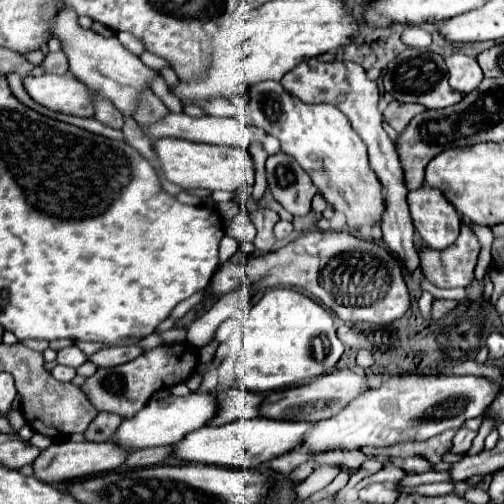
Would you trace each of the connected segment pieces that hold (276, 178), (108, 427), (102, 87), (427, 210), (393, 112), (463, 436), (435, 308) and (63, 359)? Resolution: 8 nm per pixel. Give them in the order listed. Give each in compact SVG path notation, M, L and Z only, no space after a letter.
M286 153L270 155L266 179L272 197L292 215L308 215L312 197L318 193L306 171Z
M98 413L96 415L96 419L88 425L88 429L86 429L86 433L84 433L84 437L88 439L88 441L108 441L110 437L112 437L112 433L118 429L118 425L120 425L120 421L122 421L122 417L120 415L114 415L114 413Z
M70 7L58 9L58 13L52 17L50 23L52 35L60 39L62 51L66 53L70 71L76 75L76 79L80 79L94 91L100 91L100 95L110 99L120 109L122 115L132 115L138 95L148 87L148 81L156 75L156 71L146 67L134 53L124 49L116 35L102 37L92 29L82 29L78 25L76 11Z
M422 185L408 191L408 207L416 233L434 249L452 245L460 233L460 217L454 205L436 187Z
M392 101L388 103L388 107L384 109L384 119L390 123L392 129L396 129L398 133L410 123L410 119L416 115L416 113L422 113L424 107L418 105L418 103L400 103L400 101Z
M464 427L456 431L456 437L454 437L454 453L460 453L460 451L468 451L472 447L472 441L476 437L476 431L466 431Z
M434 299L432 303L432 317L434 319L442 319L446 317L452 309L456 309L458 303L456 301L444 301L444 299Z
M70 345L70 347L64 347L58 351L58 363L60 365L80 367L84 361L86 361L86 355L76 345Z

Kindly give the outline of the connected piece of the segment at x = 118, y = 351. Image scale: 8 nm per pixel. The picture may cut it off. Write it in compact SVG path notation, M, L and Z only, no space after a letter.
M128 345L128 347L104 347L98 353L94 353L90 357L90 361L94 361L98 367L116 367L122 363L128 363L132 359L136 359L138 355L142 355L144 349L140 345Z

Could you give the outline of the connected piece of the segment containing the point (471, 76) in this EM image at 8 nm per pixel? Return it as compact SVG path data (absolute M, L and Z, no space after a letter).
M462 53L450 55L446 59L446 65L448 65L448 73L450 73L450 87L454 87L456 91L462 91L462 93L474 91L484 77L478 61L474 57L468 57Z

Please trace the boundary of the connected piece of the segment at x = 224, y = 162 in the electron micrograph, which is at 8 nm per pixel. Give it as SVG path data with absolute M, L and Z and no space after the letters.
M164 137L154 141L154 151L164 179L182 187L184 191L198 187L210 191L250 191L254 185L254 161L244 149Z

